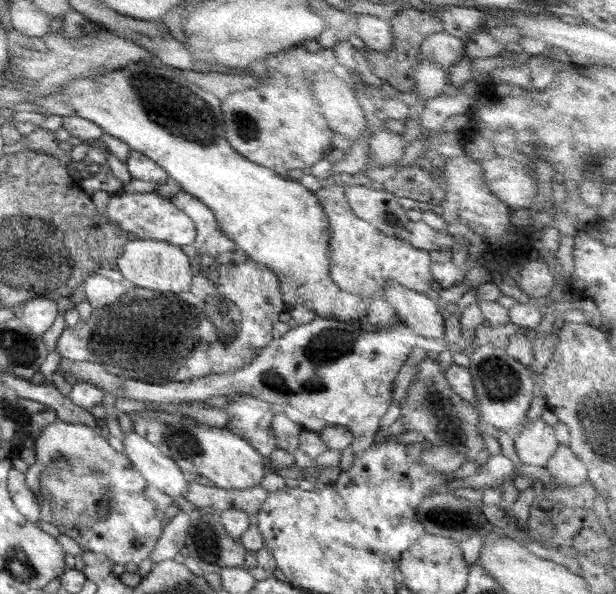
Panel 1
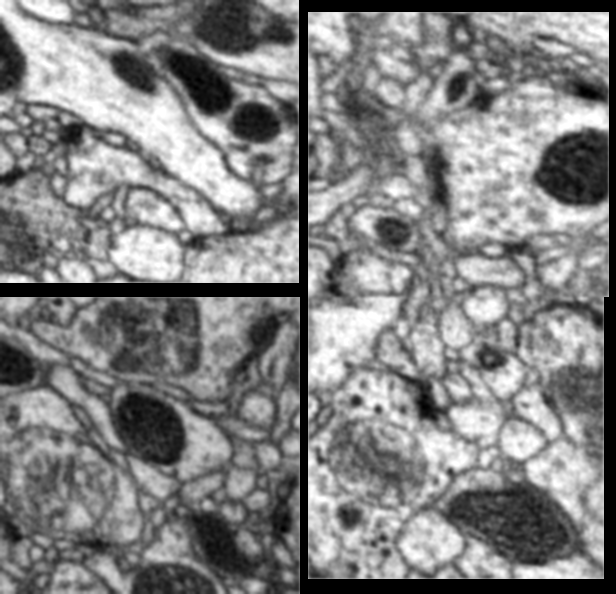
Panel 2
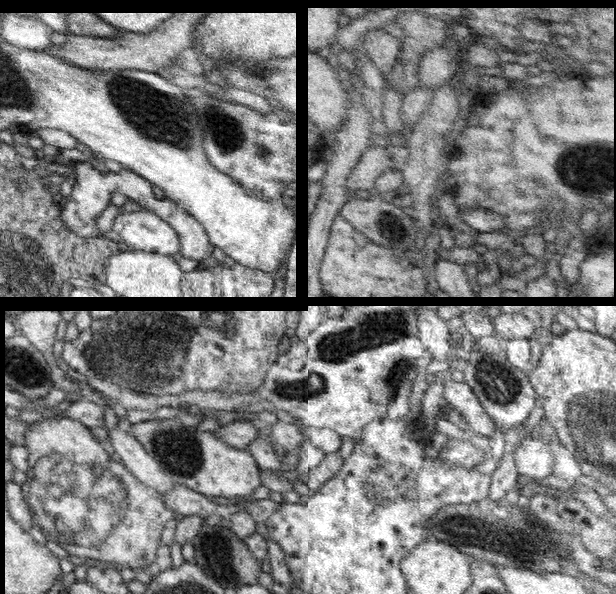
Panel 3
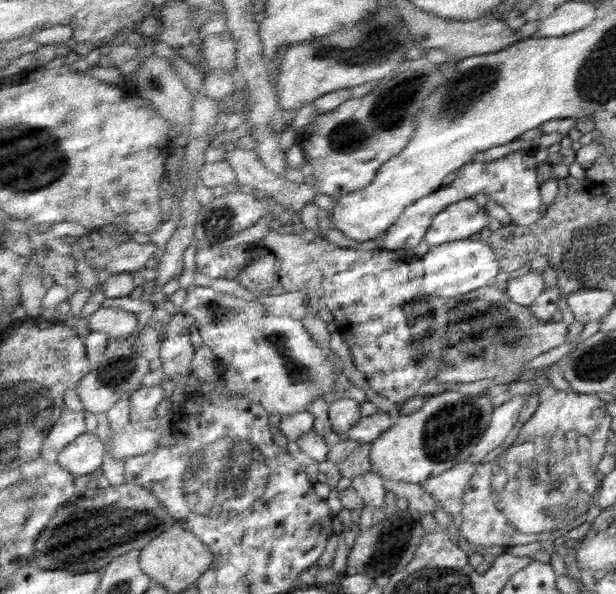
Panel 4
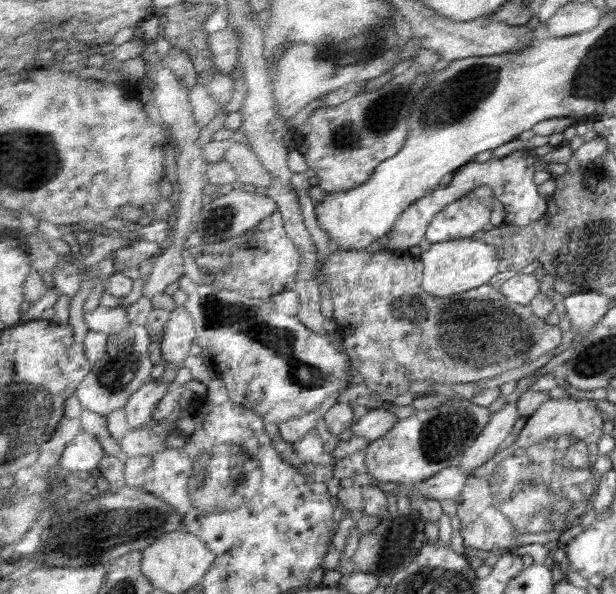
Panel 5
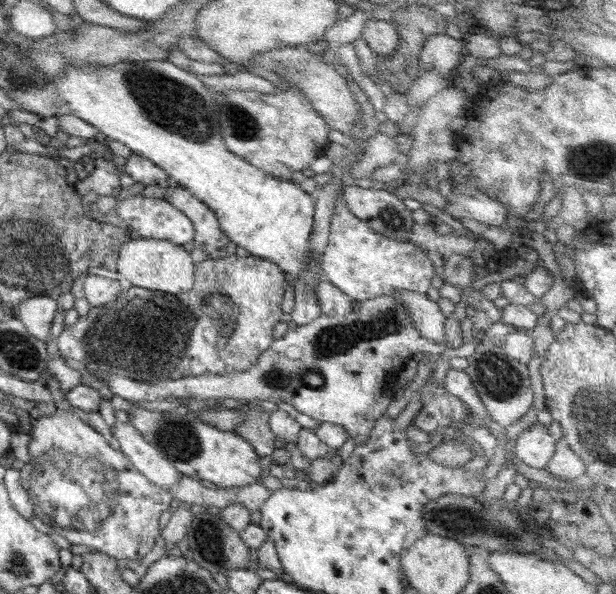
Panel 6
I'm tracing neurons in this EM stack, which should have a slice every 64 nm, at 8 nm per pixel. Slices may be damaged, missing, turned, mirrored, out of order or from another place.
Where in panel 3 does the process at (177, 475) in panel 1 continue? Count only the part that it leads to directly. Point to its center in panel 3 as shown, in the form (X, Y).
(132, 458)

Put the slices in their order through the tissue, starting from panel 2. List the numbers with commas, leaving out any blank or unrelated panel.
2, 4, 5, 3, 6, 1

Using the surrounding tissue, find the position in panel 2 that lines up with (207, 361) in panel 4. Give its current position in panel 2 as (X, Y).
(396, 346)

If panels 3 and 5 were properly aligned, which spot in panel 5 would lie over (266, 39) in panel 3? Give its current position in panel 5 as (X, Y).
(337, 27)

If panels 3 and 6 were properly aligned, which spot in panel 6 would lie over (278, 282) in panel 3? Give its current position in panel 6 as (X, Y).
(290, 270)

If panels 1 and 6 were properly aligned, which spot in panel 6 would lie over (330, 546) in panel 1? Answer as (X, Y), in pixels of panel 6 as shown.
(330, 546)

